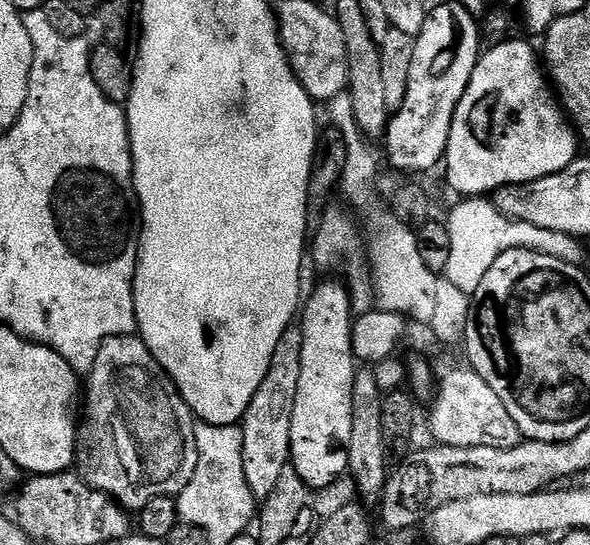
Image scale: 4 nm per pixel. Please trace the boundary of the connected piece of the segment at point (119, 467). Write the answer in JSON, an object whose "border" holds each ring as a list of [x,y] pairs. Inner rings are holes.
{"border":[[[132,335],[130,337],[110,337],[105,344],[97,351],[97,359],[93,371],[85,381],[85,404],[81,409],[81,420],[77,425],[77,448],[75,450],[75,459],[77,462],[77,472],[87,484],[91,485],[97,491],[107,493],[119,502],[124,509],[128,511],[139,511],[151,499],[158,496],[167,496],[178,498],[185,487],[189,487],[189,479],[193,479],[193,471],[197,471],[197,439],[195,438],[195,427],[197,418],[191,409],[185,403],[185,399],[177,391],[177,387],[171,381],[171,376],[153,359],[149,347],[145,347],[142,337]]]}

